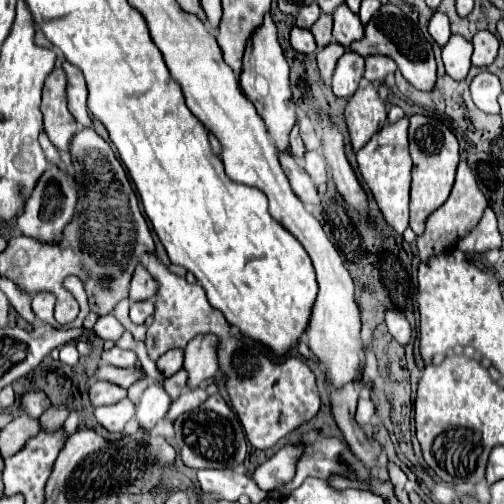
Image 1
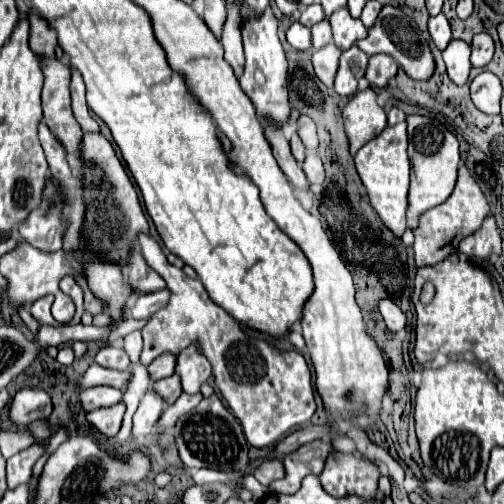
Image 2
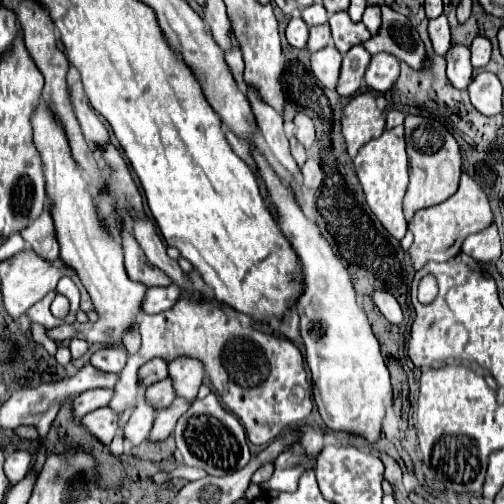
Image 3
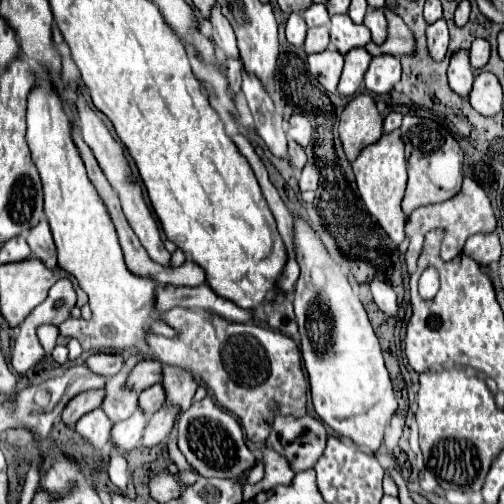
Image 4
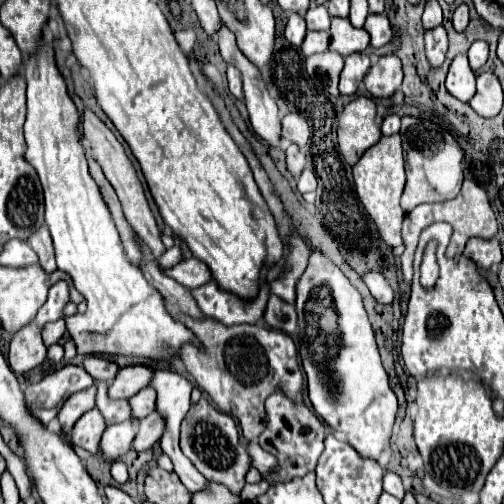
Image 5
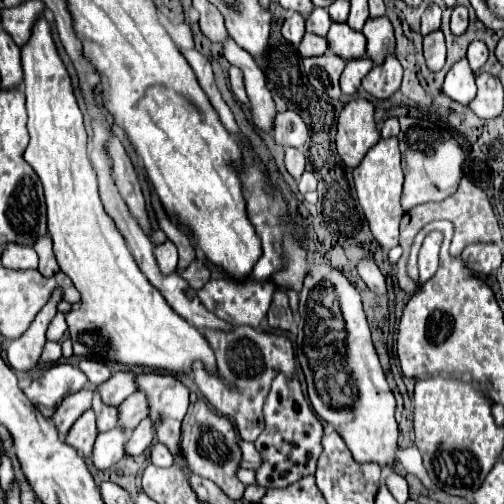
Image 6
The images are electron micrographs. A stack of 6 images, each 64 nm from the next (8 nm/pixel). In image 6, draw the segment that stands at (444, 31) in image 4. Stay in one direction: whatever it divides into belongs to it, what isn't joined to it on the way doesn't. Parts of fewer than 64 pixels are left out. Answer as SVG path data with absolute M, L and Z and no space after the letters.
M440 30L424 36L424 58L430 70L442 70L444 60L446 60L446 44L444 44L444 34Z

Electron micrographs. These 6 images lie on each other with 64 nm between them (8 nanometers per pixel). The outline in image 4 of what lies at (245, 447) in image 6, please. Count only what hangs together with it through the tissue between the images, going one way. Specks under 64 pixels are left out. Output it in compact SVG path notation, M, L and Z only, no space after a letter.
M264 448L262 452L262 462L266 466L266 476L264 480L260 480L254 486L244 486L244 500L252 500L252 496L256 496L258 492L276 488L276 486L288 486L294 480L292 468L288 464L288 460L284 460L284 456L280 456L278 452L274 452L272 448Z

